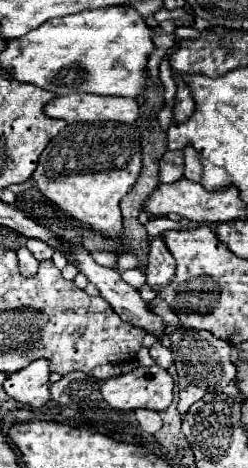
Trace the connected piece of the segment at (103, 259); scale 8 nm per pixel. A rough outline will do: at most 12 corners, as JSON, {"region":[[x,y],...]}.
{"region":[[94,250],[92,258],[106,266],[116,268],[118,258],[112,252]]}

